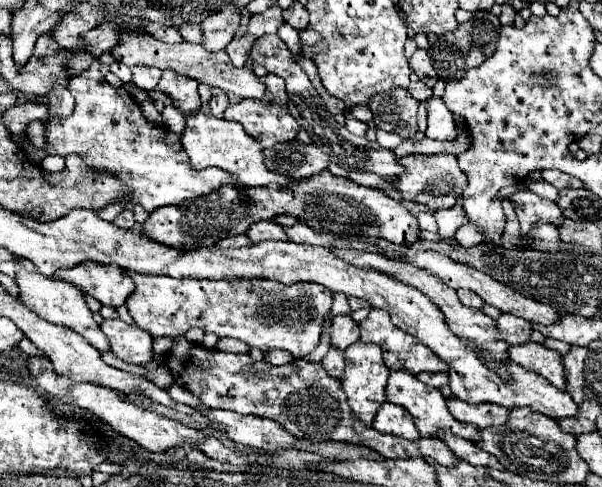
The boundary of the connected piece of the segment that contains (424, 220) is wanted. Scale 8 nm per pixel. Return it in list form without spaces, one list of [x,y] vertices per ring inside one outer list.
[[[423,211],[423,213],[419,213],[417,221],[419,221],[419,227],[421,227],[421,229],[425,229],[425,231],[433,231],[433,233],[437,231],[437,223],[435,223],[435,217],[433,217],[431,211]]]

